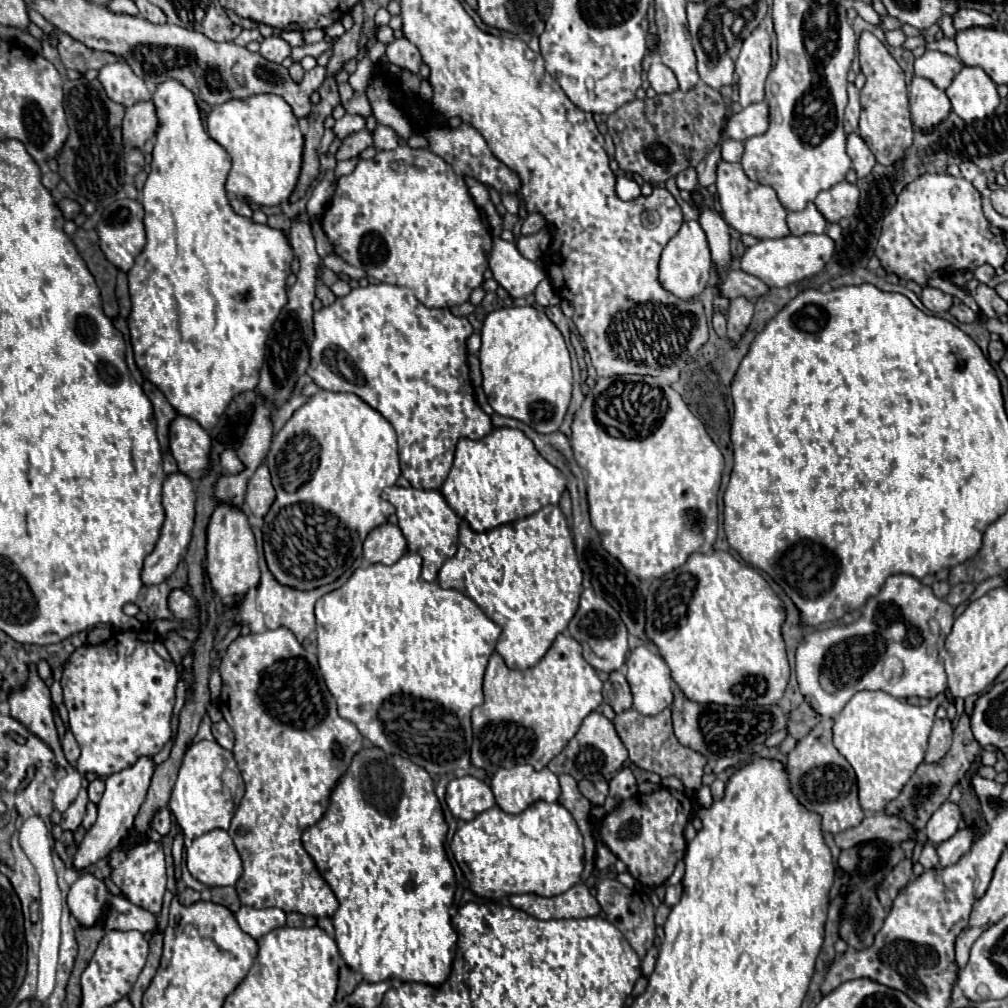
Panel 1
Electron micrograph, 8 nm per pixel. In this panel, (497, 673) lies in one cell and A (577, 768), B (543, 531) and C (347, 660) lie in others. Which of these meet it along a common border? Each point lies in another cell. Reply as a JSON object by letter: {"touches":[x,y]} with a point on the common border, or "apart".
{"A":{"touches":[572,736]},"B":{"touches":[535,663]},"C":{"touches":[476,706]}}

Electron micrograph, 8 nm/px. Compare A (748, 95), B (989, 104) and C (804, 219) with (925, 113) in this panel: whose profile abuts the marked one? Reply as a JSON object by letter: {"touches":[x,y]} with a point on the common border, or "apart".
{"A":"apart","B":{"touches":[949,100]},"C":"apart"}

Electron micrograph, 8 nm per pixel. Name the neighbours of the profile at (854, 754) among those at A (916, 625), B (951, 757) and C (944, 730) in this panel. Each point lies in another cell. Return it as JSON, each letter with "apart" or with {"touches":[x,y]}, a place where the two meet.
{"A":{"touches":[870,690]},"B":{"touches":[903,787]},"C":{"touches":[927,739]}}

